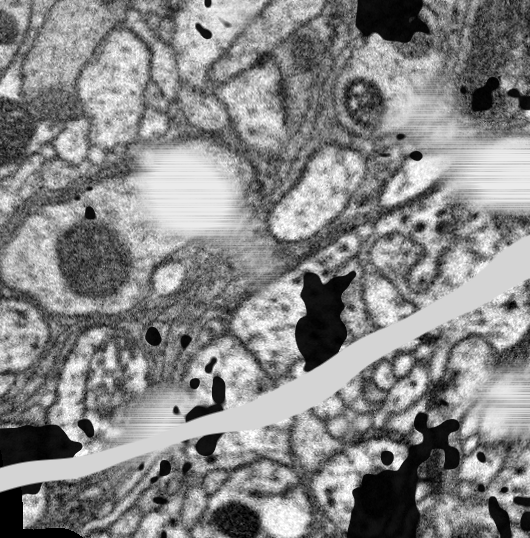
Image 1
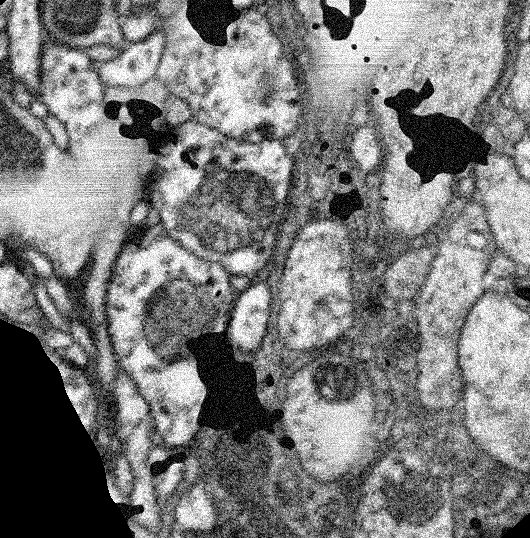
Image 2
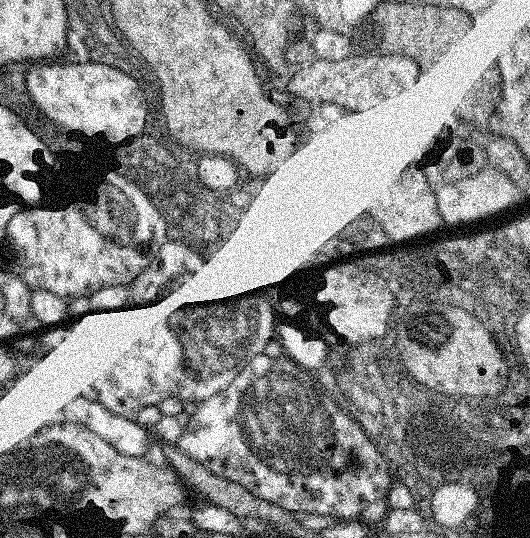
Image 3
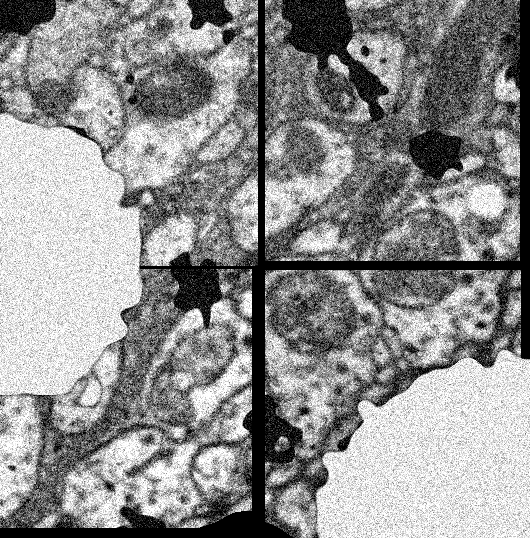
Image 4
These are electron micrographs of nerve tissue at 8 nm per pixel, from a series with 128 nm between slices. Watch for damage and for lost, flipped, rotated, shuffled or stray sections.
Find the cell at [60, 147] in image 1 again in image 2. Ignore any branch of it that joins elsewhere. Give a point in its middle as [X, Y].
[529, 158]

